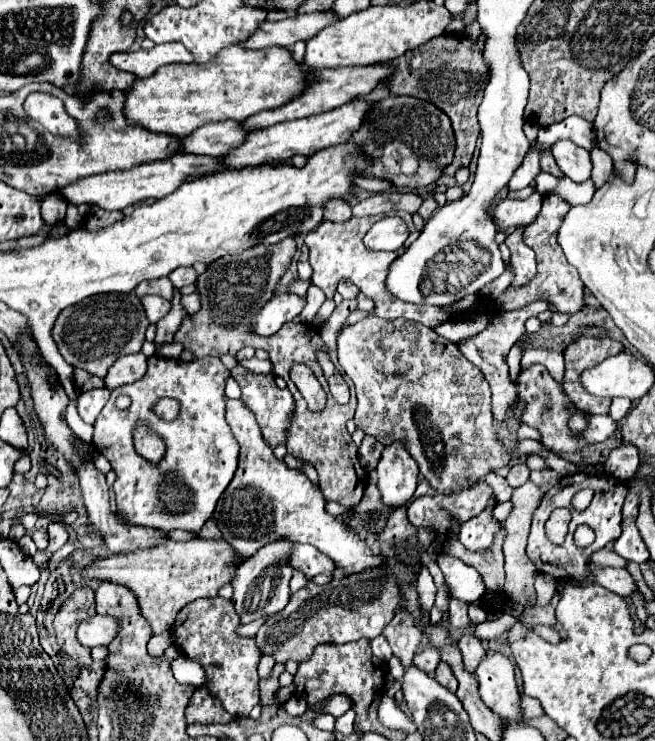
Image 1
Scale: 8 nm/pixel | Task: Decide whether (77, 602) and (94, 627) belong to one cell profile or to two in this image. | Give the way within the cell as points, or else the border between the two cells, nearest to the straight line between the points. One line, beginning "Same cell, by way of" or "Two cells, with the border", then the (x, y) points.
Two cells, with the border (92, 649), (79, 642), (77, 628), (83, 620), (92, 618), (98, 613)

